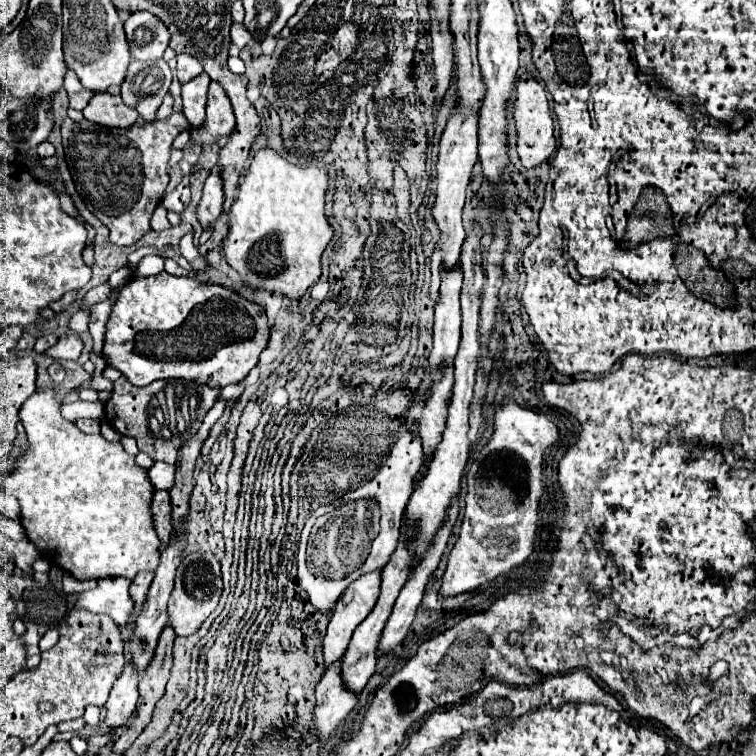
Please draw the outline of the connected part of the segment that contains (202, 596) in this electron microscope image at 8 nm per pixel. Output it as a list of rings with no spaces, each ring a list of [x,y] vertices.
[[[209,552],[189,554],[177,566],[175,588],[171,592],[169,606],[167,606],[167,624],[173,628],[173,632],[177,636],[195,634],[199,630],[199,626],[207,620],[207,616],[217,608],[217,602],[219,602],[219,596],[221,596],[221,590],[223,590],[219,568],[221,568],[219,562]]]

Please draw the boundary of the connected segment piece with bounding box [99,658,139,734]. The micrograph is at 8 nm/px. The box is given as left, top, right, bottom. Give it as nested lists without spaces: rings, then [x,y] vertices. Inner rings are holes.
[[[127,658],[127,664],[119,676],[119,680],[111,688],[111,696],[105,704],[107,708],[107,720],[99,724],[99,734],[105,734],[107,730],[125,724],[129,714],[135,710],[137,700],[139,700],[139,674],[131,658]]]

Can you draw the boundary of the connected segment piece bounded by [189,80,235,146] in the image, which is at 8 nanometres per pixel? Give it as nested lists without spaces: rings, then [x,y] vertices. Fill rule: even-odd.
[[[213,80],[207,92],[205,122],[199,128],[189,128],[191,142],[197,142],[201,146],[217,144],[221,142],[221,138],[227,140],[233,134],[233,130],[235,130],[235,114],[233,114],[229,96],[223,90],[223,86]]]

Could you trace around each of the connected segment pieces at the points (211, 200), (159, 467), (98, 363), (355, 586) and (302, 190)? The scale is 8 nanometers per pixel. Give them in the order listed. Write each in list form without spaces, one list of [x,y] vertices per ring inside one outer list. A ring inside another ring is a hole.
[[[217,164],[205,182],[203,198],[201,198],[199,208],[197,208],[197,218],[199,218],[201,226],[213,226],[215,218],[223,210],[223,178],[221,178],[221,172],[223,172],[223,166]]]
[[[155,462],[151,466],[151,482],[155,484],[157,490],[169,490],[171,484],[173,484],[173,474],[175,474],[175,468],[167,462]]]
[[[93,350],[91,351],[90,354],[90,360],[94,365],[96,366],[96,369],[93,373],[93,378],[91,381],[91,389],[94,389],[98,392],[107,390],[107,391],[112,391],[113,389],[113,382],[109,379],[106,379],[103,377],[102,372],[104,370],[104,360],[101,360]]]
[[[369,572],[357,578],[339,598],[335,612],[329,620],[327,634],[323,638],[323,658],[325,668],[343,658],[351,632],[361,624],[361,620],[371,612],[379,596],[379,572]]]
[[[263,148],[255,154],[245,180],[239,186],[237,198],[227,212],[229,232],[221,244],[221,254],[227,264],[237,270],[243,278],[243,284],[253,290],[281,292],[291,300],[299,300],[311,284],[315,284],[321,276],[321,254],[327,248],[333,230],[325,218],[325,190],[327,190],[327,174],[321,168],[301,168],[289,164],[275,150]]]

